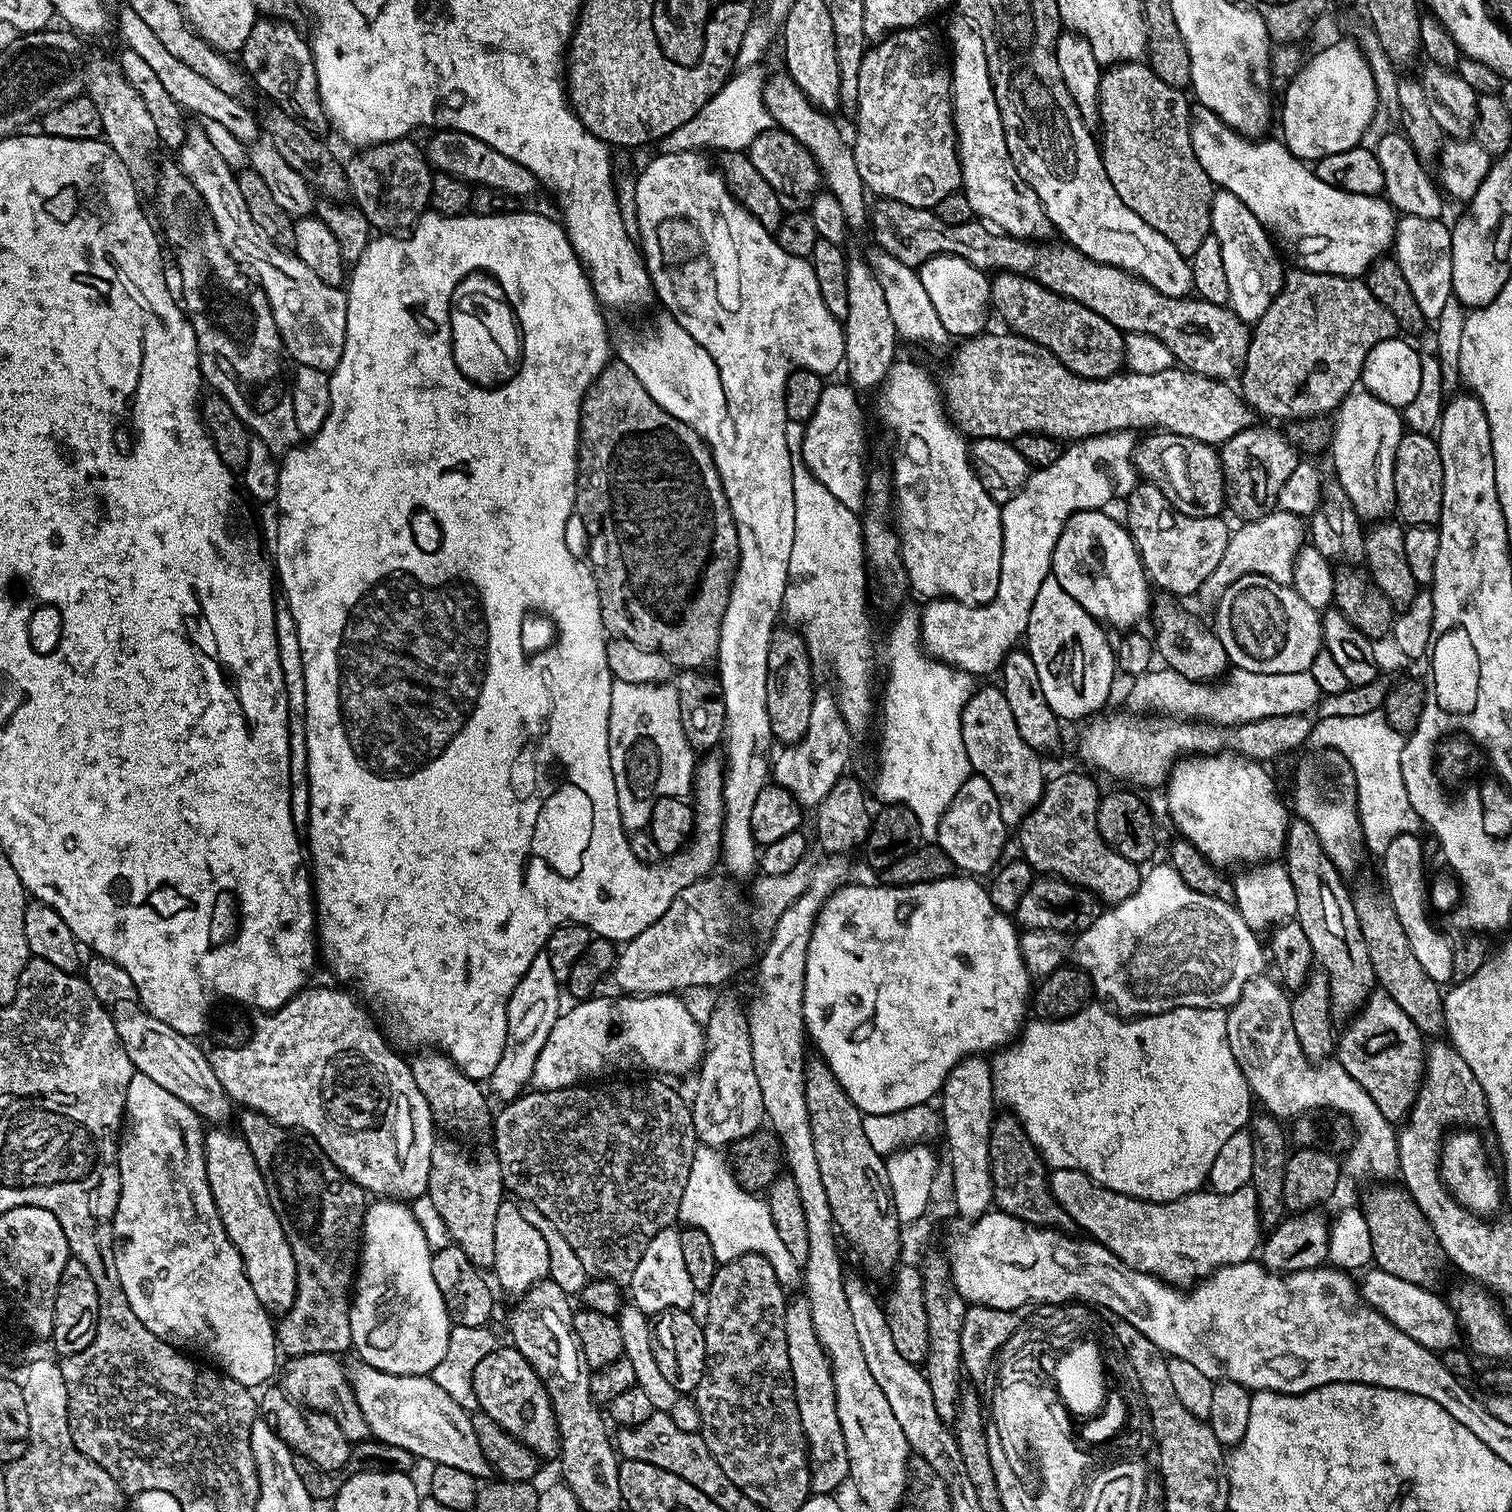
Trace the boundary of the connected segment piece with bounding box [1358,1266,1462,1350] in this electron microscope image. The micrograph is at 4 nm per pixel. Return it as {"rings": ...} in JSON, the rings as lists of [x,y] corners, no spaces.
{"rings":[[[1369,1267],[1363,1273],[1364,1281],[1359,1281],[1358,1287],[1364,1300],[1372,1308],[1377,1308],[1391,1324],[1396,1324],[1398,1330],[1410,1334],[1416,1342],[1433,1350],[1448,1348],[1456,1339],[1461,1339],[1462,1329],[1457,1321],[1451,1303],[1432,1293],[1431,1287],[1406,1282],[1402,1278],[1394,1278],[1394,1274],[1386,1274],[1380,1268]]]}

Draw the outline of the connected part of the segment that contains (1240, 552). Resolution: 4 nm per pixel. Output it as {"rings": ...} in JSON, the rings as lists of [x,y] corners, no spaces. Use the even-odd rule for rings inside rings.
{"rings":[[[1279,510],[1266,514],[1257,520],[1241,523],[1241,528],[1231,533],[1226,546],[1226,554],[1222,554],[1222,562],[1214,566],[1214,574],[1206,578],[1206,582],[1199,590],[1199,595],[1218,598],[1235,580],[1251,572],[1269,576],[1275,580],[1291,577],[1292,566],[1296,556],[1306,544],[1306,528],[1302,525],[1301,517],[1281,512]]]}

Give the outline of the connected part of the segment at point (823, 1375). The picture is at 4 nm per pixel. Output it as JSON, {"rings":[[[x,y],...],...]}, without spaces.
{"rings":[[[792,1299],[785,1305],[784,1329],[787,1353],[790,1357],[791,1380],[794,1382],[795,1401],[798,1402],[799,1420],[804,1430],[809,1463],[809,1491],[833,1495],[842,1481],[848,1478],[849,1455],[838,1419],[837,1399],[829,1358],[814,1332],[813,1319],[807,1299]]]}

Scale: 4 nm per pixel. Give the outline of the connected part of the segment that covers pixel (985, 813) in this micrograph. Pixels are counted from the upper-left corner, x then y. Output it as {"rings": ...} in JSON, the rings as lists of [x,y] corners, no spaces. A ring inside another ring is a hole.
{"rings":[[[979,774],[969,775],[954,794],[948,809],[942,814],[940,825],[936,827],[935,843],[961,873],[988,874],[997,867],[1001,859],[1000,851],[1004,848],[1004,835],[1006,829],[1002,822],[998,798],[990,782],[986,782],[986,778]]]}

